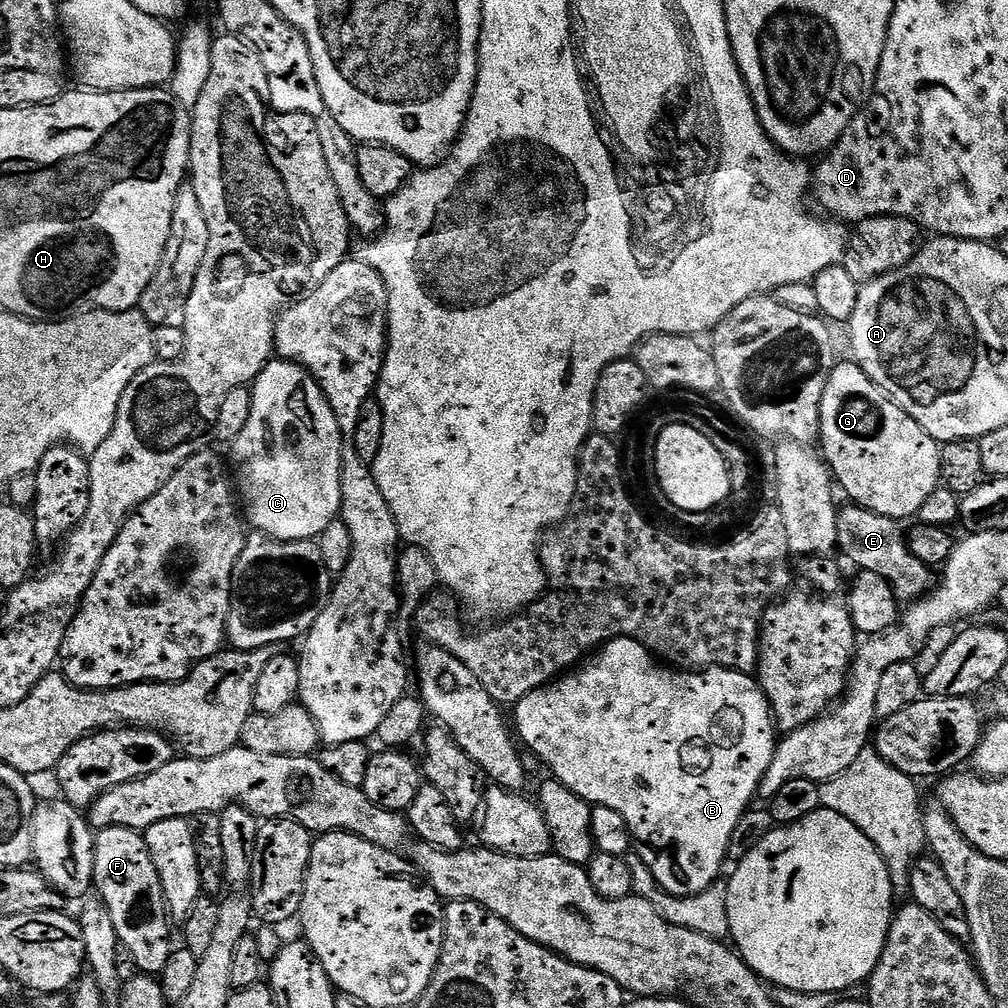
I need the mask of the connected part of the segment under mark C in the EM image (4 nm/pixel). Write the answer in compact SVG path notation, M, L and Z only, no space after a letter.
M279 358L269 360L268 365L262 369L260 375L256 377L251 385L251 390L250 422L246 422L246 430L242 430L242 434L238 434L238 438L233 440L230 445L232 460L236 463L234 480L238 485L243 507L246 509L247 523L251 527L252 524L256 527L253 529L259 530L261 533L277 540L316 540L322 534L322 530L326 530L326 526L330 526L330 522L337 520L340 515L340 476L344 468L342 466L344 464L344 448L346 452L346 441L338 430L338 420L334 418L334 410L330 410L330 402L326 402L326 398L322 394L316 379L301 364L292 364L288 360Z

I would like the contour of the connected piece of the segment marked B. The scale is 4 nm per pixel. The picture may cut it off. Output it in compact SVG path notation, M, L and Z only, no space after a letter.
M619 636L617 640L608 641L591 659L581 663L575 670L526 694L526 698L516 703L514 712L516 712L515 735L519 737L522 744L522 739L524 739L525 746L552 771L549 773L555 779L565 784L571 792L582 797L586 803L593 806L606 806L622 814L633 841L644 847L640 852L641 858L644 859L641 861L652 871L653 877L665 892L679 897L697 895L721 879L720 871L724 868L724 859L728 856L732 835L735 834L736 827L739 826L740 819L744 816L744 811L751 806L752 799L755 798L756 791L759 790L760 783L764 780L764 775L771 770L772 759L776 756L778 729L773 720L772 707L768 705L768 700L760 689L759 683L749 673L735 672L729 668L673 670L661 663L653 653L637 641Z

